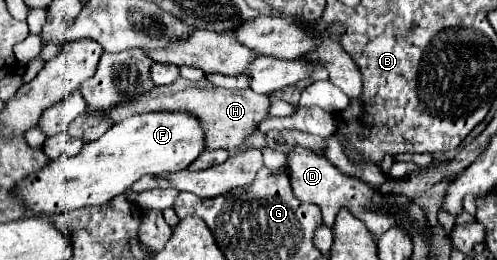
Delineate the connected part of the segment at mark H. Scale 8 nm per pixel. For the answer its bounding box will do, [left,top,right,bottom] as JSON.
[92,78,270,152]

